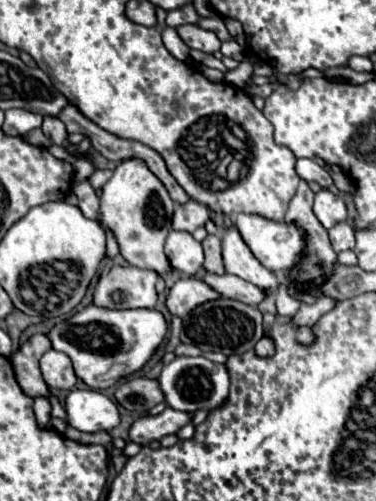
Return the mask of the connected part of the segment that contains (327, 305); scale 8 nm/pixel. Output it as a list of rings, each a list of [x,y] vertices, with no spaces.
[[[319,298],[319,302],[311,302],[311,306],[301,304],[299,312],[293,316],[297,326],[313,326],[321,314],[335,308],[339,302],[331,302],[331,298]]]

